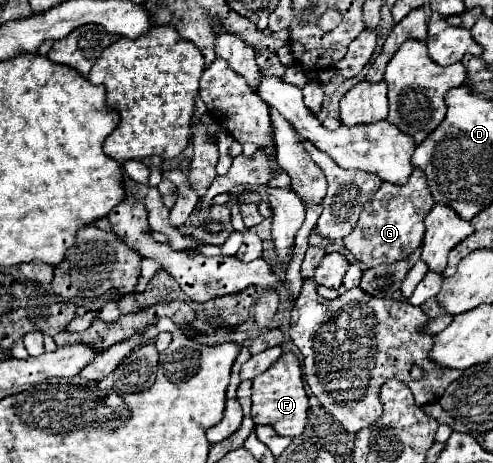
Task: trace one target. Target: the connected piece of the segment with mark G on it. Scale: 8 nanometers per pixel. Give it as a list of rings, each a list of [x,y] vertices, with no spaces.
[[[415,168],[407,184],[397,186],[385,182],[365,202],[357,226],[349,236],[343,238],[343,244],[359,262],[365,264],[365,268],[405,260],[409,254],[413,254],[413,250],[421,246],[421,238],[425,232],[423,220],[433,206],[435,206],[433,196],[425,186],[425,174],[421,174],[421,170]]]

